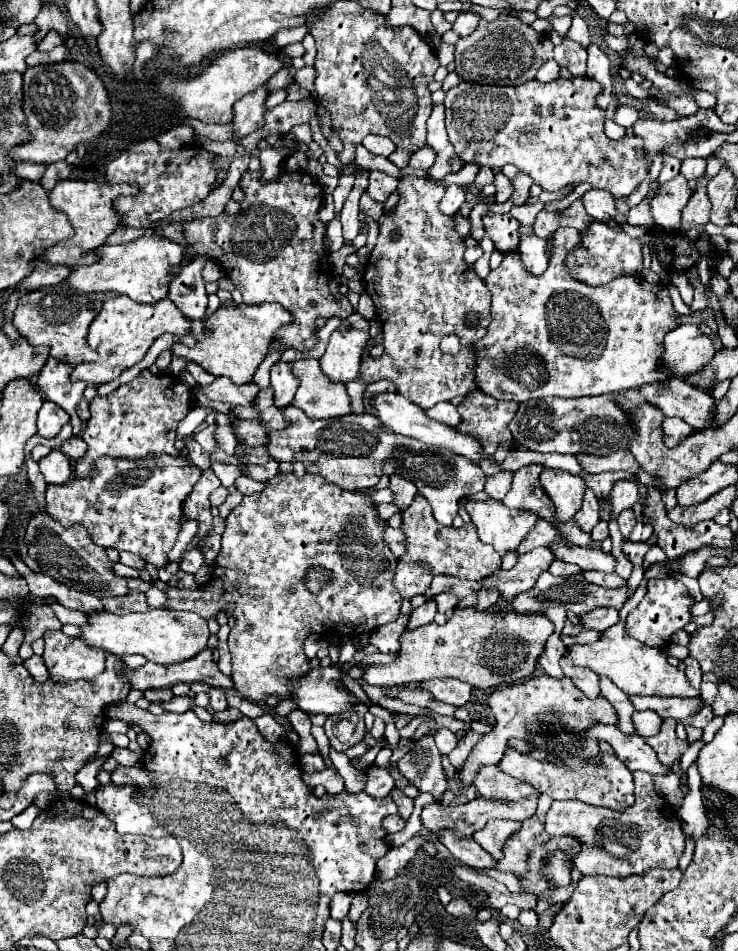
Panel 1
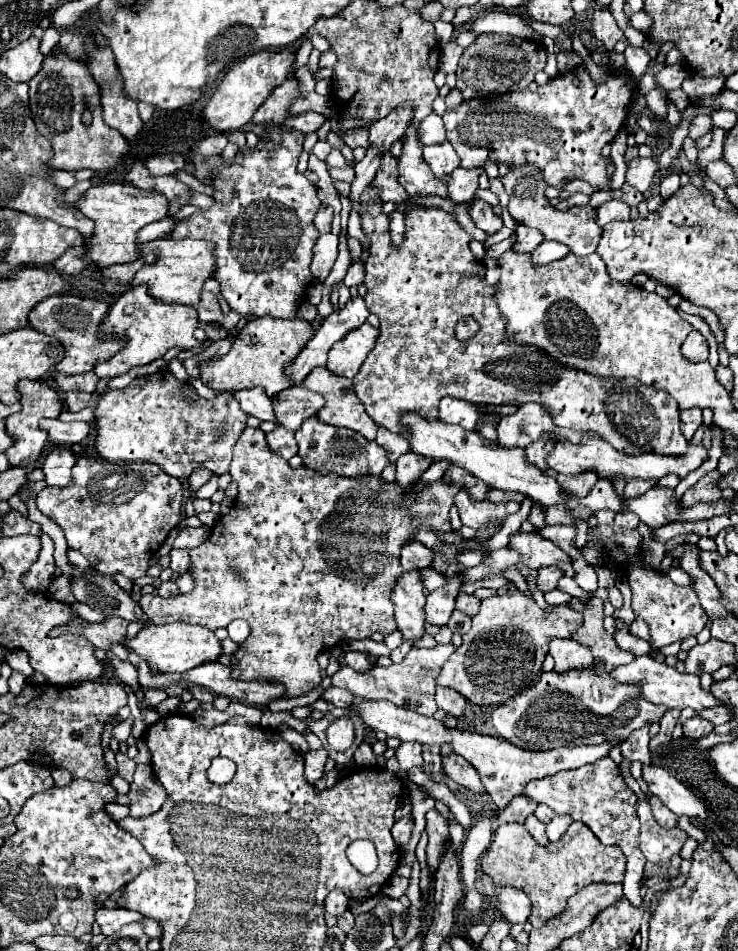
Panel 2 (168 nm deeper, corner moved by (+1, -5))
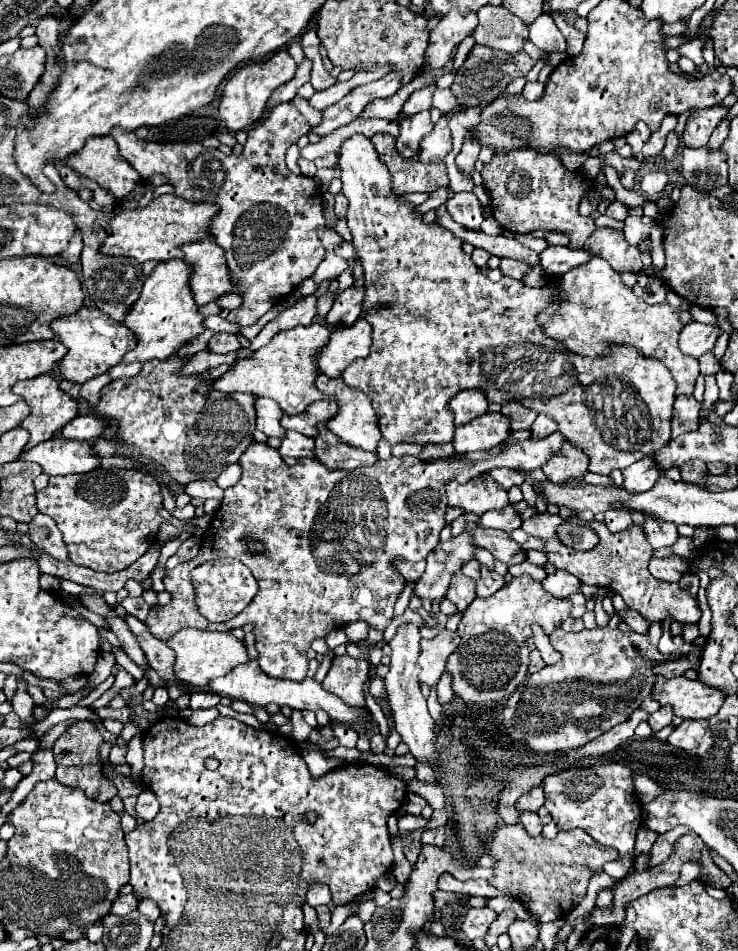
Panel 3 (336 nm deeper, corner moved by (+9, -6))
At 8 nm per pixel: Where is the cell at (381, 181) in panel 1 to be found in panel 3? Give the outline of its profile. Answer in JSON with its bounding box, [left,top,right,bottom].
[372,134,448,194]

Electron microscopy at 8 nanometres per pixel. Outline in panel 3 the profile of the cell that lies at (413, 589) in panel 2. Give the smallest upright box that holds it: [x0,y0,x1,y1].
[384,624,438,762]

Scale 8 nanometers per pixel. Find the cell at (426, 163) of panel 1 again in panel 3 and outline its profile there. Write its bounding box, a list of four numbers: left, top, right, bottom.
[420,116,452,162]

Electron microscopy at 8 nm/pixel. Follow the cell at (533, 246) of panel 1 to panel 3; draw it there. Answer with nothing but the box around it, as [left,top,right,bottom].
[540,246,592,276]

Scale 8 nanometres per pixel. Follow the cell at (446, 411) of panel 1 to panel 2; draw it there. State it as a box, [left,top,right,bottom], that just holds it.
[440,397,480,431]

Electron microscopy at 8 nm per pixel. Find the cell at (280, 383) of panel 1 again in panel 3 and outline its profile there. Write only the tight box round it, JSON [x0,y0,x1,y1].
[326,286,364,328]

